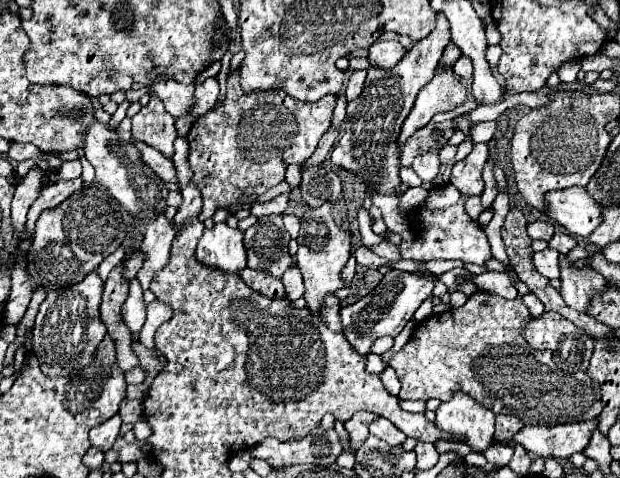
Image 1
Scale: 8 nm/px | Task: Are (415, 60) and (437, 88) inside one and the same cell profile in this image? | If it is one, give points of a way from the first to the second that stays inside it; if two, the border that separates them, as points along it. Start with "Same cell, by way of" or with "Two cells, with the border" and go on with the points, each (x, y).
Two cells, with the border (409, 116), (413, 106), (416, 104), (417, 94), (421, 91), (421, 88), (424, 88), (429, 83), (429, 80), (433, 79), (436, 67), (438, 66)

